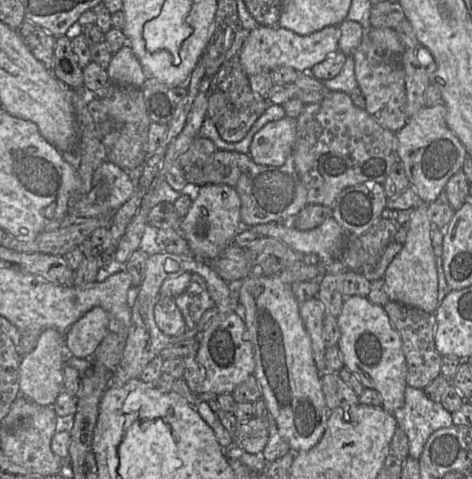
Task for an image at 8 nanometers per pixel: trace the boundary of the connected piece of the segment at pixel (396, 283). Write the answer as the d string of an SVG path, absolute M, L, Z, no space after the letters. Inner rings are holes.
M419 202L407 223L407 236L402 250L387 267L384 275L385 291L391 301L435 313L438 302L438 278L432 247L432 223L428 217L428 204Z

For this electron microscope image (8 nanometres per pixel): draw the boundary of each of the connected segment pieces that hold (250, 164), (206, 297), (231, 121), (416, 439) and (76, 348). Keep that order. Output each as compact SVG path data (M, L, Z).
M236 153L241 171L234 187L241 200L240 218L243 227L252 227L270 222L289 223L308 205L307 191L295 168L291 154L282 166L256 164L247 154Z
M192 273L187 289L174 298L188 328L195 328L202 314L213 305L204 278Z
M239 55L225 60L217 73L211 77L206 94L207 116L213 121L220 137L232 143L239 142L246 136L269 105L267 99L252 91L248 76L240 64Z
M407 385L404 394L404 405L393 413L397 427L407 435L409 456L419 460L429 436L438 429L454 425L452 413L440 402L435 403L424 393Z
M93 307L73 323L65 333L66 351L79 358L93 357L93 354L108 332L109 316L101 307Z

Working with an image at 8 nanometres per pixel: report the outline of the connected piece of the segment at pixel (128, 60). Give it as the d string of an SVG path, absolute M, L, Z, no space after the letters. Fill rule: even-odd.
M128 44L113 54L106 71L110 81L119 86L141 89L147 80L141 63Z

